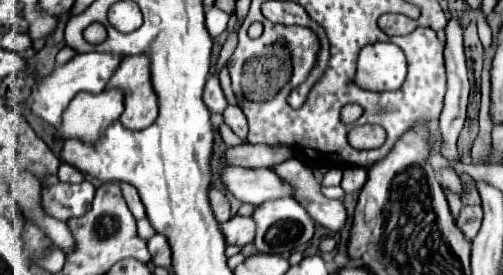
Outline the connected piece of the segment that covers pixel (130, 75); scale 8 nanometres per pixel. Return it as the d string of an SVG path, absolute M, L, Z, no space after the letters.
M147 55L121 59L105 89L121 89L125 111L119 117L121 125L131 131L141 131L155 121L157 97L151 87Z

